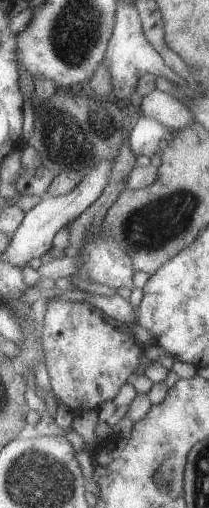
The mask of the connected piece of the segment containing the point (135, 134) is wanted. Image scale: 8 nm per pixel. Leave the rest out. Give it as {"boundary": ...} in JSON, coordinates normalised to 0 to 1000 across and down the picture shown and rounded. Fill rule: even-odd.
{"boundary":[[[675,228],[660,242],[622,256],[617,289],[656,309],[694,303],[718,309],[756,295],[756,280],[813,270],[818,256],[751,236]]]}

